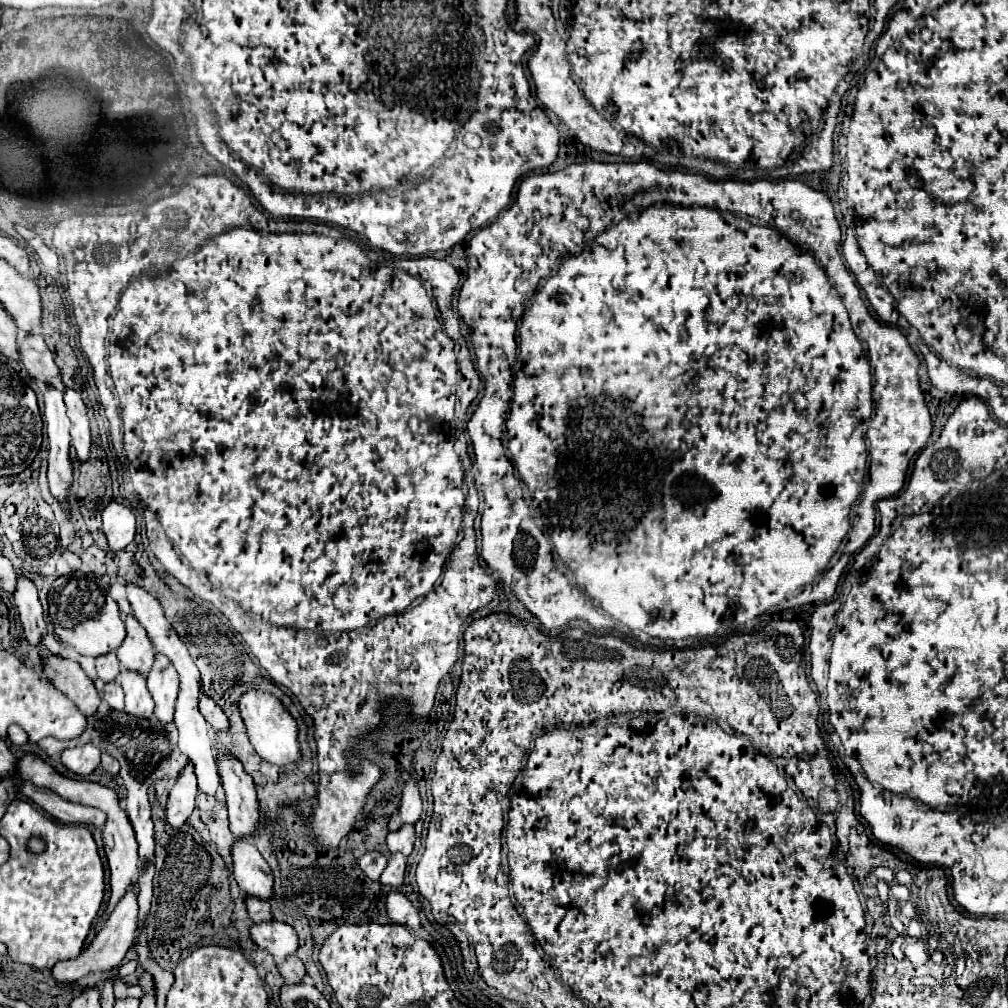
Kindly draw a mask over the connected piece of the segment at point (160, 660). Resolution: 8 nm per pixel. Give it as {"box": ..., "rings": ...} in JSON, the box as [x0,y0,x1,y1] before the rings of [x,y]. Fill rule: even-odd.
{"box":[147,654,179,722],"rings":[[[163,654],[155,656],[153,668],[147,674],[147,688],[155,700],[155,718],[171,722],[175,712],[175,698],[179,694],[179,674]]]}

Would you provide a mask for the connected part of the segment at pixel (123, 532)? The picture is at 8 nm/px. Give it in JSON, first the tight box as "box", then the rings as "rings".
{"box":[101,502,135,550],"rings":[[[109,502],[105,506],[101,518],[103,518],[103,532],[107,536],[111,550],[121,550],[133,540],[135,516],[127,506],[123,506],[119,502]]]}

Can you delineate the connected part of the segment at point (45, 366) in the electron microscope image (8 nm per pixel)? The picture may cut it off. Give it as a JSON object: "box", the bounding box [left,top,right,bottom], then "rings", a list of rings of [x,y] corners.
{"box":[19,334,65,390],"rings":[[[25,334],[19,338],[19,356],[25,370],[41,382],[53,384],[57,390],[65,390],[59,368],[53,362],[53,354],[43,342],[41,334]]]}

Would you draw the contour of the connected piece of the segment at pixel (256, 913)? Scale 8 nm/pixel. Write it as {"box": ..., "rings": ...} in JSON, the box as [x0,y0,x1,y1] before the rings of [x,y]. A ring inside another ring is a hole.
{"box":[247,896,273,924],"rings":[[[249,896],[247,898],[247,912],[249,912],[249,918],[255,922],[255,924],[261,924],[261,922],[273,922],[273,914],[271,914],[271,904],[265,902],[265,900],[259,900],[255,896]]]}

